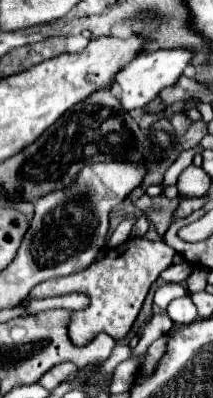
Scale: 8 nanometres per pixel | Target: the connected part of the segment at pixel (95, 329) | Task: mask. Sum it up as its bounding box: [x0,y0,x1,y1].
[23,237,175,345]

